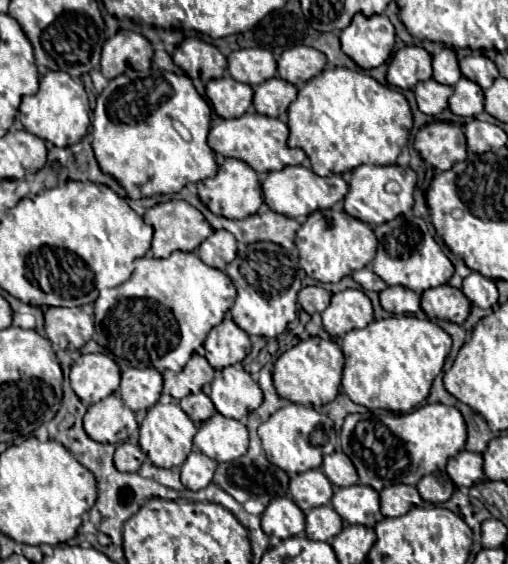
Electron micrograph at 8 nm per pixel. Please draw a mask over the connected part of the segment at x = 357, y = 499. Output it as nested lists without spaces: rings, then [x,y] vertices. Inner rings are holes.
[[[348,486],[336,488],[332,496],[332,506],[348,524],[362,524],[374,528],[380,520],[384,520],[380,512],[380,496],[370,486]]]

